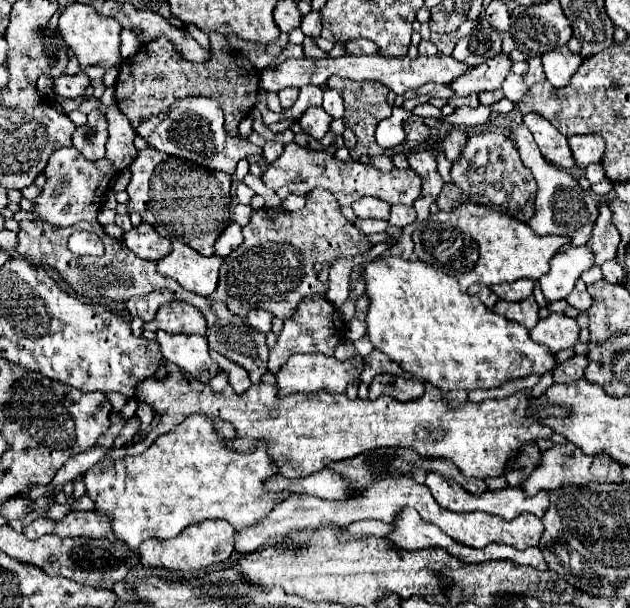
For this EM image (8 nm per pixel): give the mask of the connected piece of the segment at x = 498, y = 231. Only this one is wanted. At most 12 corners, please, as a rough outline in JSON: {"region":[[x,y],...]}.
{"region":[[476,203],[418,225],[416,257],[462,291],[548,273],[570,237]]}

